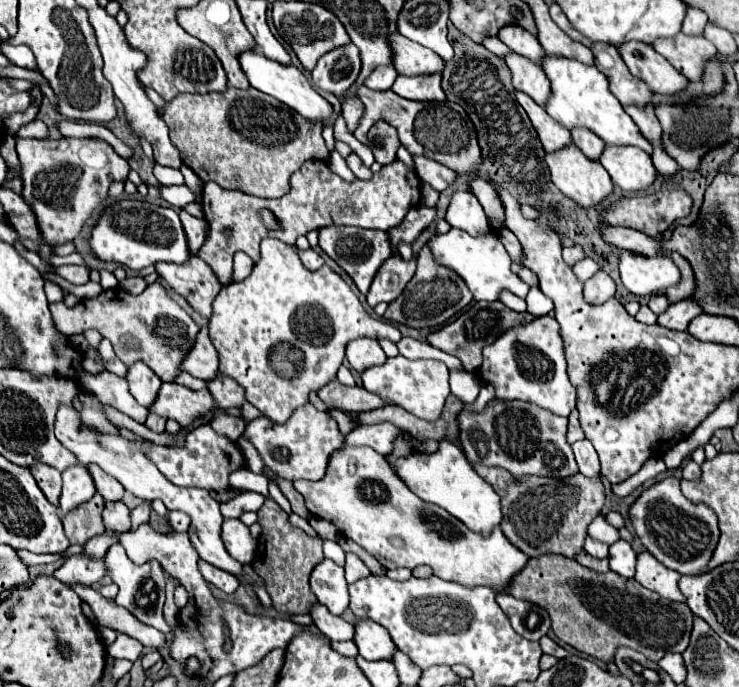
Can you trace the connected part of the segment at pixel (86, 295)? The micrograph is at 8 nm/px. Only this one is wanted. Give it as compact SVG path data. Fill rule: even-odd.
M47 273L47 275L42 275L42 277L49 278L52 281L56 282L63 288L63 290L66 293L70 293L77 296L79 300L94 298L97 297L101 292L103 292L103 288L101 284L97 282L93 282L91 280L87 282L87 284L76 286L74 284L67 282L67 280L61 277L59 279L59 276L55 274L52 275L50 273Z

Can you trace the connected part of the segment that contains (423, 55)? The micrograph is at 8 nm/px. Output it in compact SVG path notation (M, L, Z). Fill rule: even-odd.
M391 34L387 42L397 72L403 72L405 76L419 76L423 72L443 72L443 62L429 48L423 48L421 44L415 44L399 34Z

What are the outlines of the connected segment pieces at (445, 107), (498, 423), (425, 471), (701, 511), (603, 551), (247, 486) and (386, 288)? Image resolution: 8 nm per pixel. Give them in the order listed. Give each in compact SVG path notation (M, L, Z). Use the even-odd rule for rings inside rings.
M359 86L355 90L355 96L363 104L363 116L359 120L359 126L353 130L353 136L365 144L367 140L367 130L381 118L393 128L397 128L401 144L411 152L411 154L421 154L427 156L451 170L457 172L475 172L481 168L481 150L477 144L477 134L473 130L471 120L465 116L465 110L459 104L453 102L409 102L403 100L401 96L395 96L395 92L385 90L369 90L367 86Z
M491 400L481 412L463 410L459 416L459 438L469 462L481 462L487 466L499 466L513 476L555 476L567 478L577 470L571 446L565 440L567 418L539 408L531 402L507 402Z
M439 442L439 450L435 454L417 454L399 456L393 464L395 474L417 494L421 500L431 502L447 510L451 516L461 520L467 528L489 534L501 522L501 504L499 494L471 468L465 454L451 442Z
M669 476L651 488L647 488L637 502L629 510L631 522L635 526L637 536L641 538L643 546L667 568L677 570L681 574L693 576L699 574L701 568L713 556L713 550L719 540L717 516L715 512L703 502L691 502L681 494L679 478Z
M589 534L585 538L585 546L583 546L591 556L595 558L607 558L607 552L609 552L609 544L605 542L599 542L599 540L593 540Z
M239 468L229 474L229 486L235 490L255 490L263 496L269 496L269 480L261 474L253 474L247 468Z
M413 254L413 258L409 262L405 262L399 256L389 258L379 268L379 272L371 284L371 290L367 294L367 304L377 306L379 302L393 302L403 292L407 282L413 278L415 262L417 262L417 254Z

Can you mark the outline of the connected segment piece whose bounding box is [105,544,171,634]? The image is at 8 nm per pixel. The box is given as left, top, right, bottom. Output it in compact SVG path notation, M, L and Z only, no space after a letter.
M113 544L113 548L105 556L105 564L109 570L109 578L119 586L119 594L115 602L123 608L127 608L137 620L141 620L147 626L157 628L163 634L171 632L171 626L163 618L163 604L165 604L165 576L163 568L157 560L151 560L143 566L135 566L129 556L125 554L125 548L121 544Z

